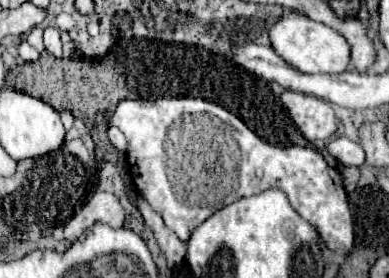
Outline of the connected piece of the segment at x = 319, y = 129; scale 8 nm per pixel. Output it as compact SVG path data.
M283 91L279 99L307 141L327 141L333 137L337 121L331 103L299 91Z

